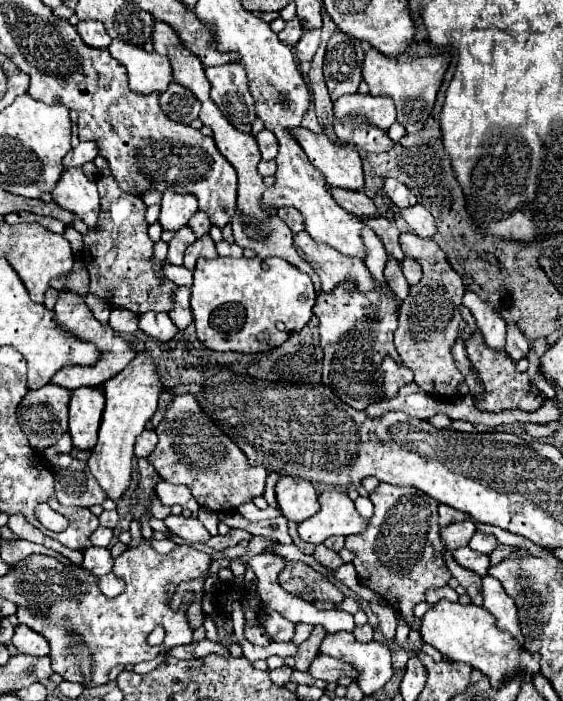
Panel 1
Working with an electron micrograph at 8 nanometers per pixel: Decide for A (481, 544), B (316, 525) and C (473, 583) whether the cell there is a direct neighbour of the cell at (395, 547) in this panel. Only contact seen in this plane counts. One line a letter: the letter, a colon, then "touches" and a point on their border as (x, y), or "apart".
A: apart
B: touches (358, 533)
C: touches (446, 564)

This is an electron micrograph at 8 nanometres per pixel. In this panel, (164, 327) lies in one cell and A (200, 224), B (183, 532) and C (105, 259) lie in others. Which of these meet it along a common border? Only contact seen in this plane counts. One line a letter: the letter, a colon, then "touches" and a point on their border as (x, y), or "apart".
A: apart
B: apart
C: touches (154, 311)

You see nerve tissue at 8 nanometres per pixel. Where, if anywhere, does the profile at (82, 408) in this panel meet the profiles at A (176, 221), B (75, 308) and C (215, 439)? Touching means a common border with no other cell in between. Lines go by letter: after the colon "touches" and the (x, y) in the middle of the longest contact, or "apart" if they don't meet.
A: apart
B: touches (87, 385)
C: apart

